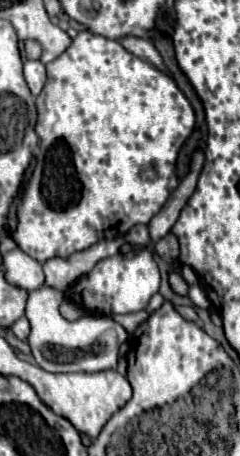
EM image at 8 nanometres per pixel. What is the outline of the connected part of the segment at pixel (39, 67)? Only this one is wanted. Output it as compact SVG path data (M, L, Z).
M26 61L24 63L24 79L26 79L32 95L36 97L42 91L44 83L46 83L46 67L44 67L44 63L42 61Z

